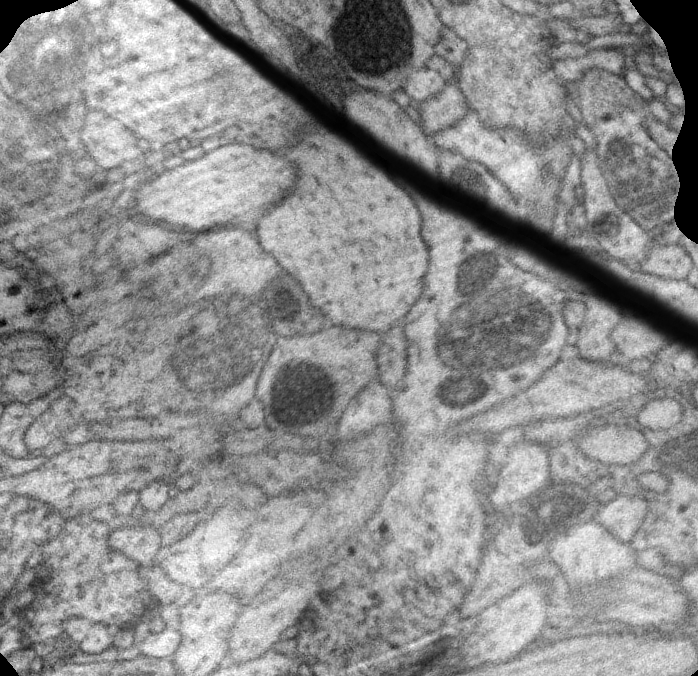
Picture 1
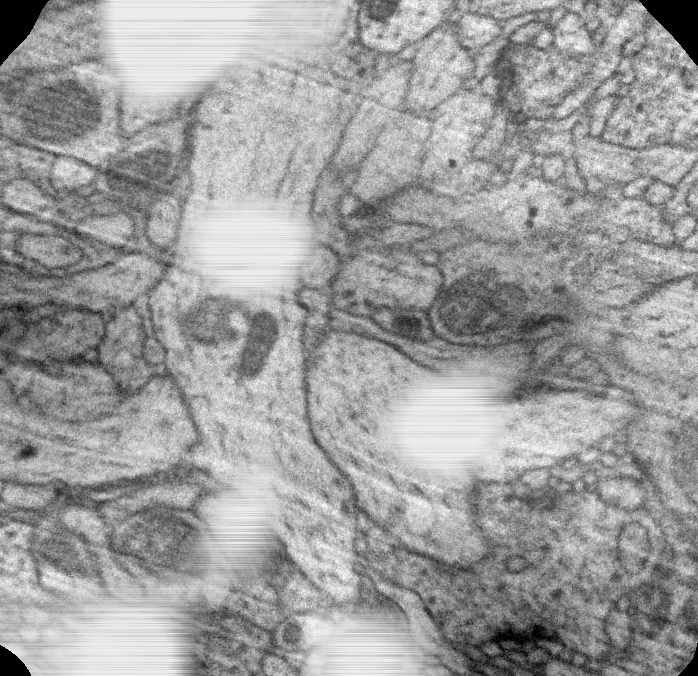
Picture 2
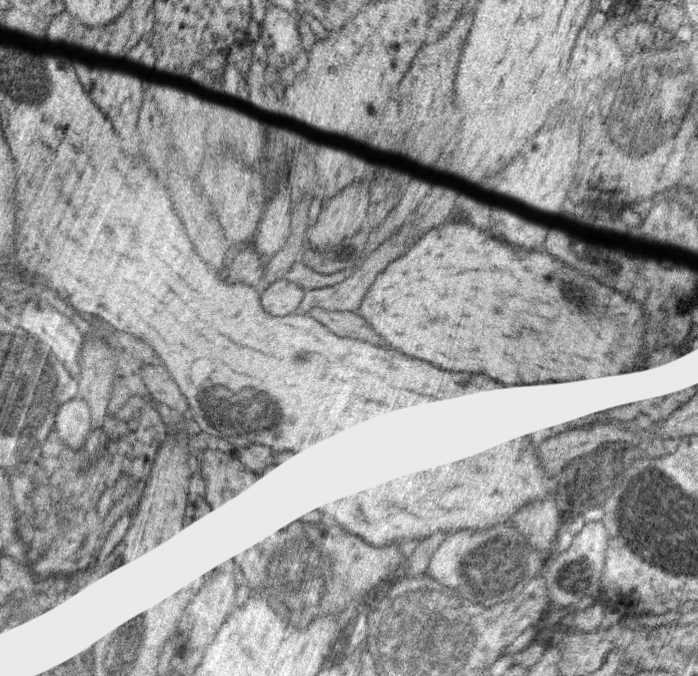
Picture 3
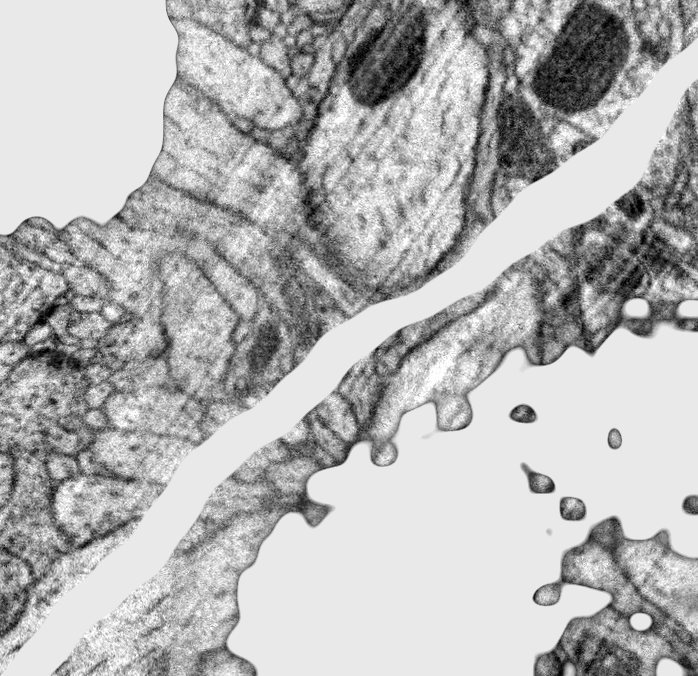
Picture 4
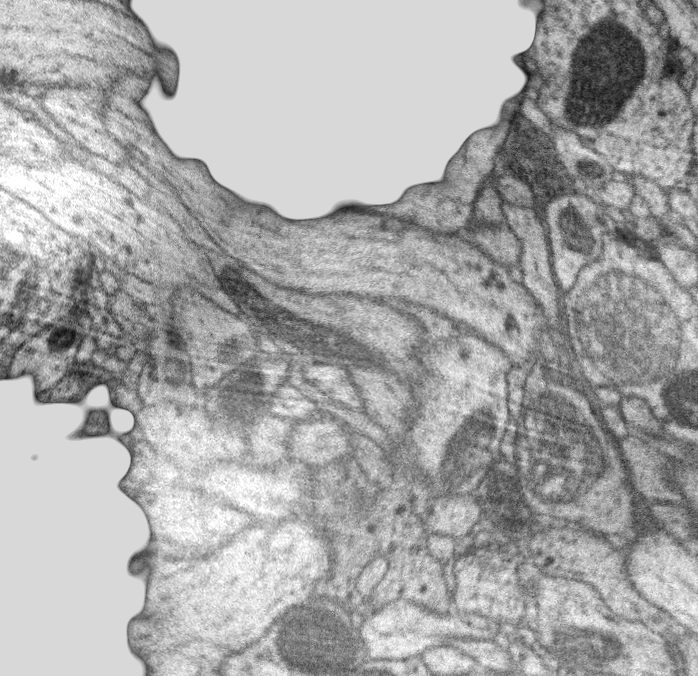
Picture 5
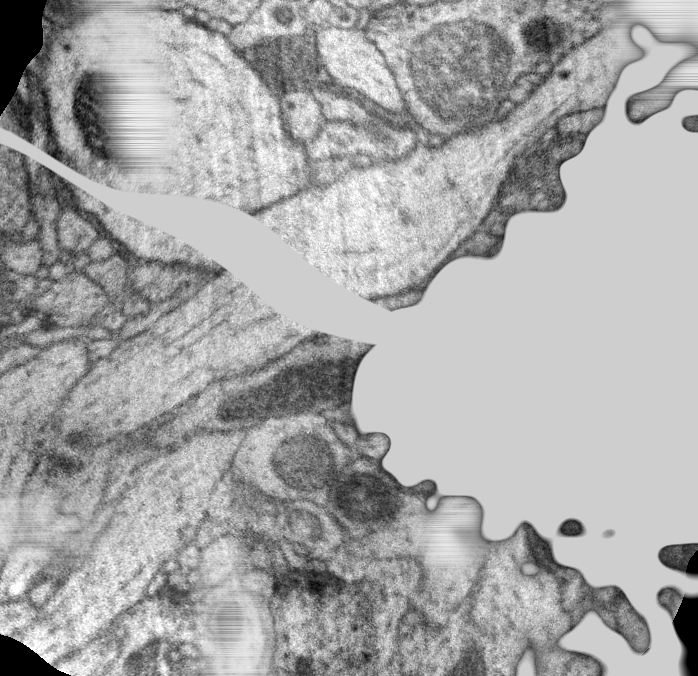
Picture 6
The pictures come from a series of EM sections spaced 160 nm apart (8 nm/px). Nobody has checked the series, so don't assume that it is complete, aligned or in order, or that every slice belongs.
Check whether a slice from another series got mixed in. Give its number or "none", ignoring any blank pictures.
none

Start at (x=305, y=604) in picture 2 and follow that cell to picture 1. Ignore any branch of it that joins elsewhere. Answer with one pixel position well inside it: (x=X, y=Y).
(x=450, y=103)

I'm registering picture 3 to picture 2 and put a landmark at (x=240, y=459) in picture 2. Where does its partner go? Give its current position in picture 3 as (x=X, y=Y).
(x=423, y=513)

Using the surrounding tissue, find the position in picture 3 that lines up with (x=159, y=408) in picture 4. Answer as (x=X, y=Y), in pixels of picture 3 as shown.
(x=228, y=125)

